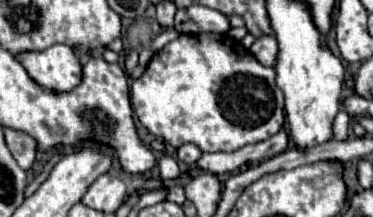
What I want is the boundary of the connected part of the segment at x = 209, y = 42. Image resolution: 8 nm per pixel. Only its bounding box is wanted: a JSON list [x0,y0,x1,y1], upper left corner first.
[131,32,285,152]

